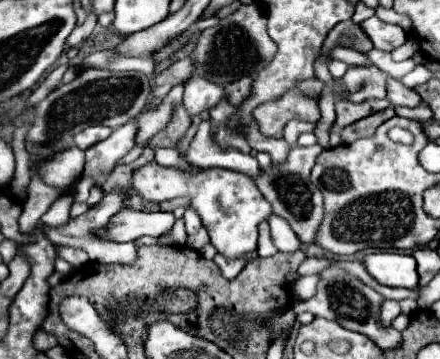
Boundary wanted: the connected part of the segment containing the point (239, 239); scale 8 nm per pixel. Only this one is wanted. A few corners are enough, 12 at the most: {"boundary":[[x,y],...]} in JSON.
{"boundary":[[151,162],[131,188],[155,204],[189,198],[227,260],[257,250],[273,212],[251,178]]}

